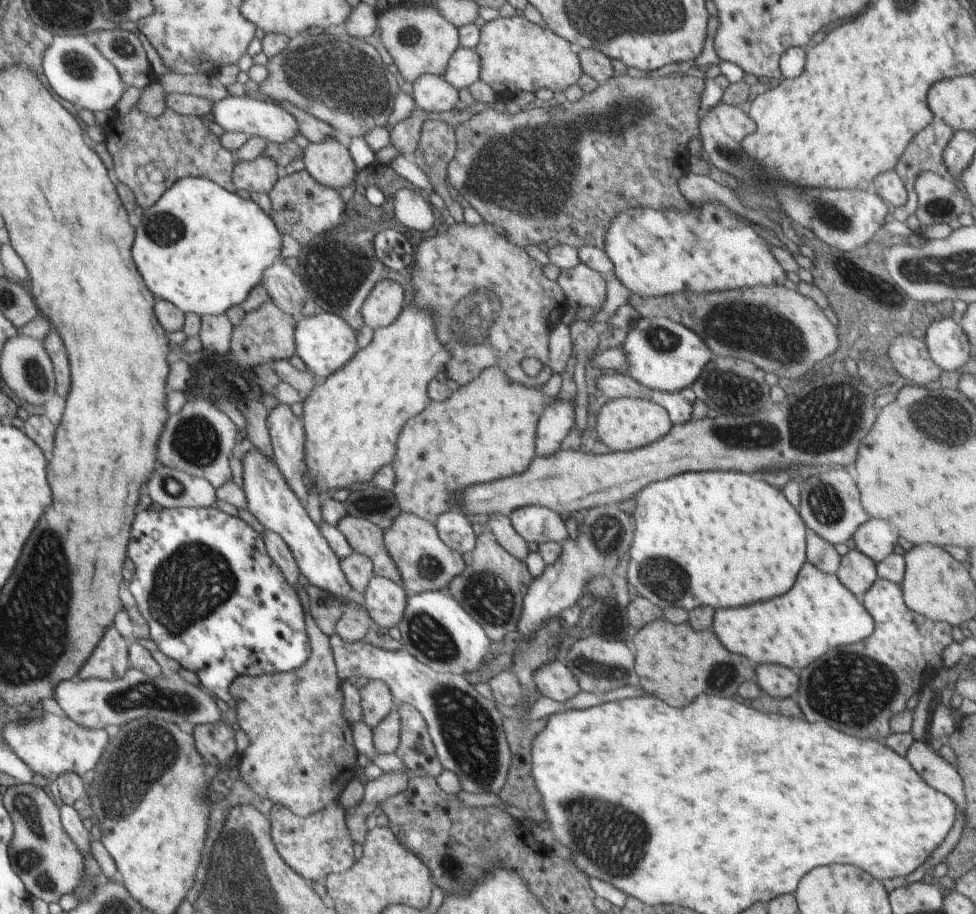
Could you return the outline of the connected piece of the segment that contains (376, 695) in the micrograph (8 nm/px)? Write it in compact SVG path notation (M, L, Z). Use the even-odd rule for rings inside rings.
M383 680L368 681L364 688L360 689L362 721L370 726L372 731L383 718L394 709L396 703L391 690Z

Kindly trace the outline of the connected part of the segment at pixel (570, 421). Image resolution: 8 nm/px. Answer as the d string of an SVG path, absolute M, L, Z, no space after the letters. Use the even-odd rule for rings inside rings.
M554 400L554 404L544 408L540 416L535 438L535 451L538 458L546 458L560 449L560 444L574 426L574 404L571 400Z

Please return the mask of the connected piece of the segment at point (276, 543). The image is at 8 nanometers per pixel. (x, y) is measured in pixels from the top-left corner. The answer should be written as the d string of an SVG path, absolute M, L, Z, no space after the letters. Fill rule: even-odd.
M266 529L263 533L264 538L267 539L268 556L272 558L272 562L274 562L276 566L280 567L284 578L286 578L286 582L288 582L288 584L296 590L296 594L298 594L297 588L300 585L298 578L301 573L292 551L276 532L270 532L270 530Z

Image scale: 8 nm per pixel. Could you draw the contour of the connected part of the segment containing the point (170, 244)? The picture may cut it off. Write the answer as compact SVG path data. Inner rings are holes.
M204 177L176 181L151 209L142 211L136 230L140 230L140 238L132 246L132 254L136 254L136 266L140 266L144 282L152 286L152 294L172 302L185 314L198 316L226 314L232 306L241 305L248 293L261 284L268 266L280 257L282 249L283 234L256 202L246 202Z

